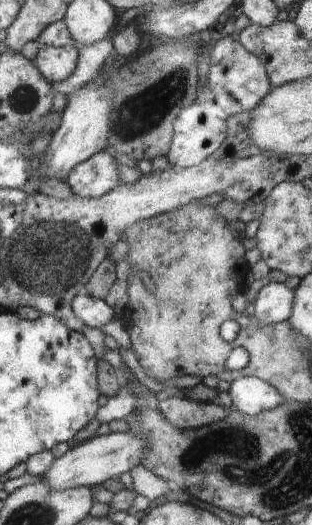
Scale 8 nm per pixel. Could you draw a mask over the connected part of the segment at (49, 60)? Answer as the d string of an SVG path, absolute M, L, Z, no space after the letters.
M42 46L34 64L40 74L51 85L64 81L76 69L79 47Z

